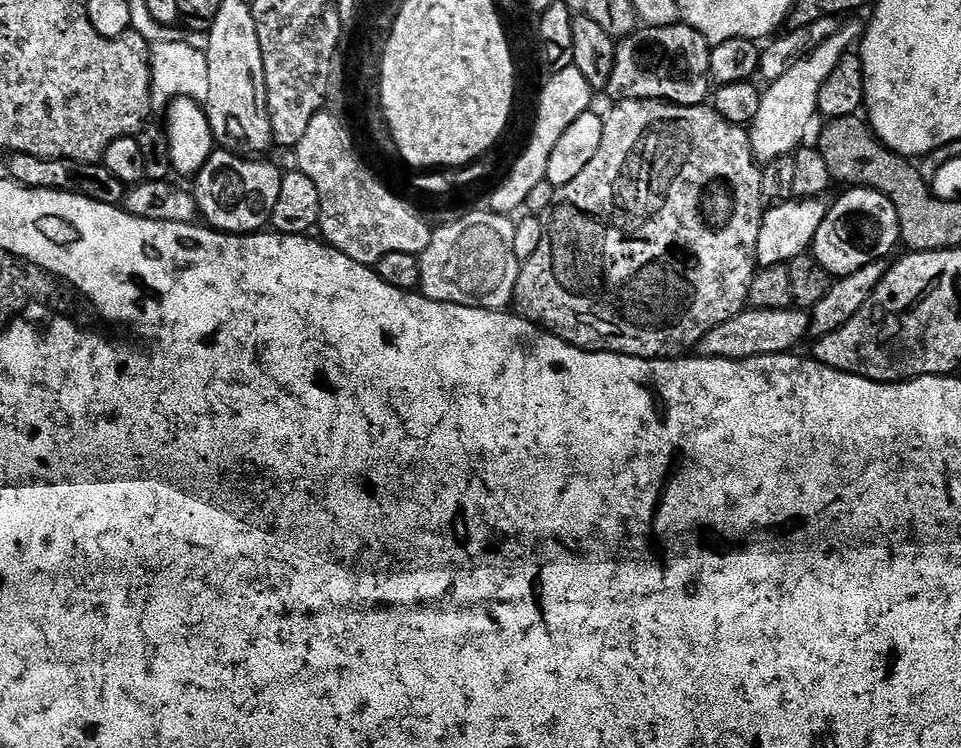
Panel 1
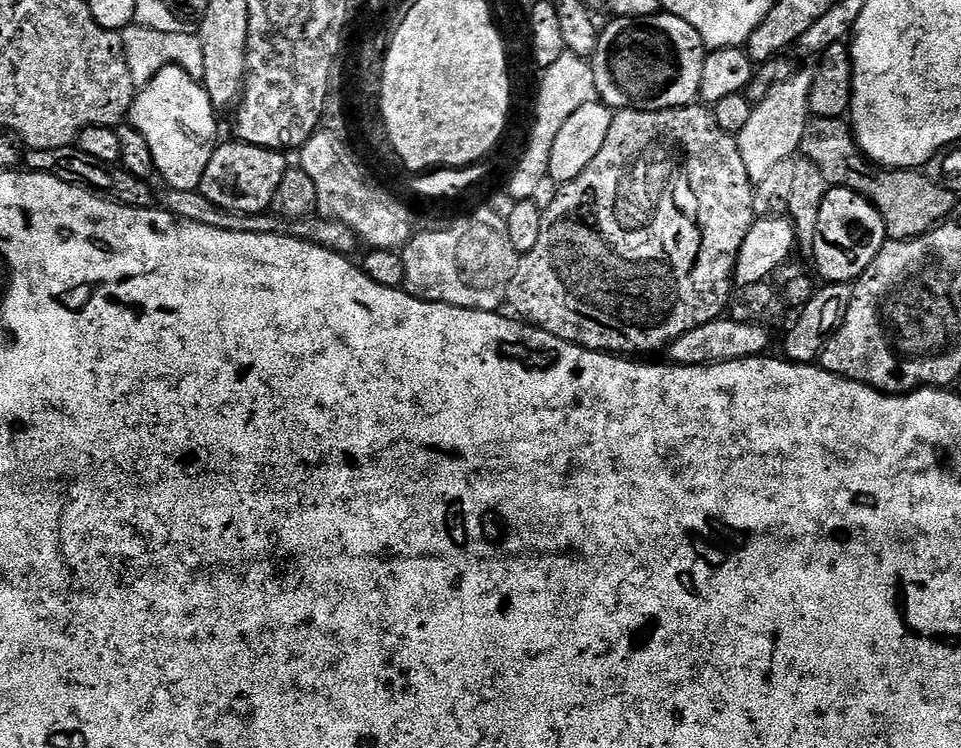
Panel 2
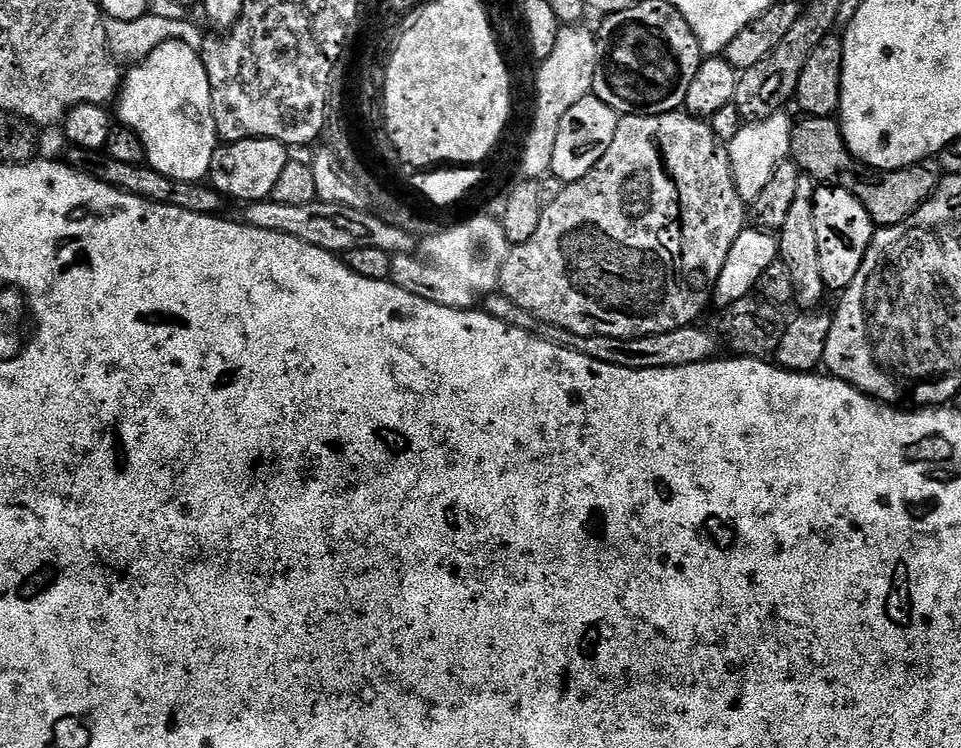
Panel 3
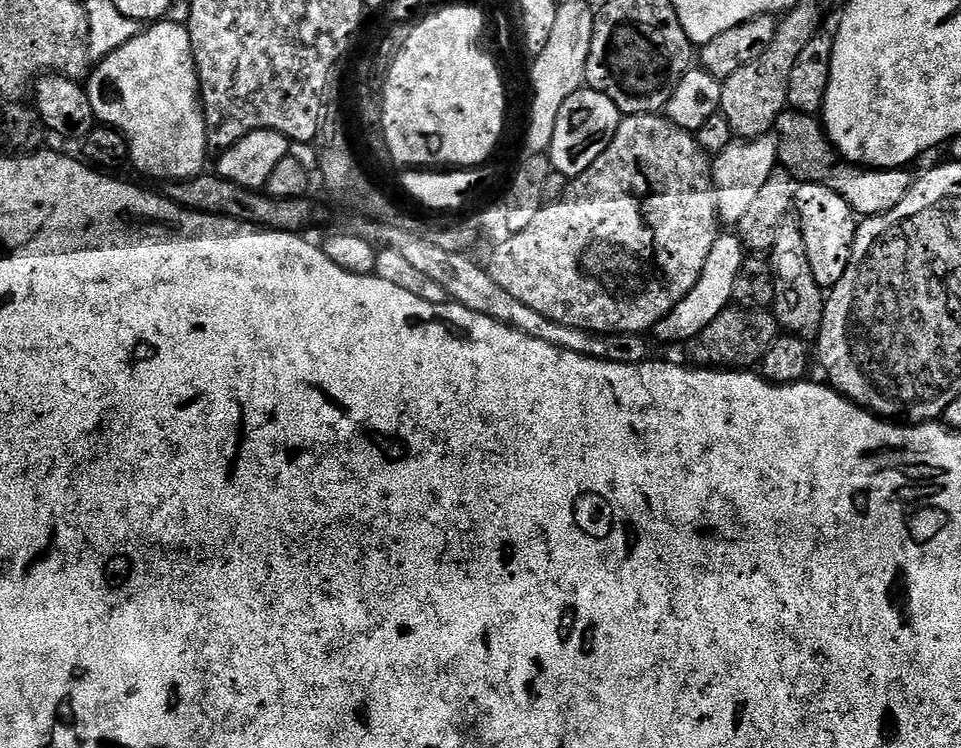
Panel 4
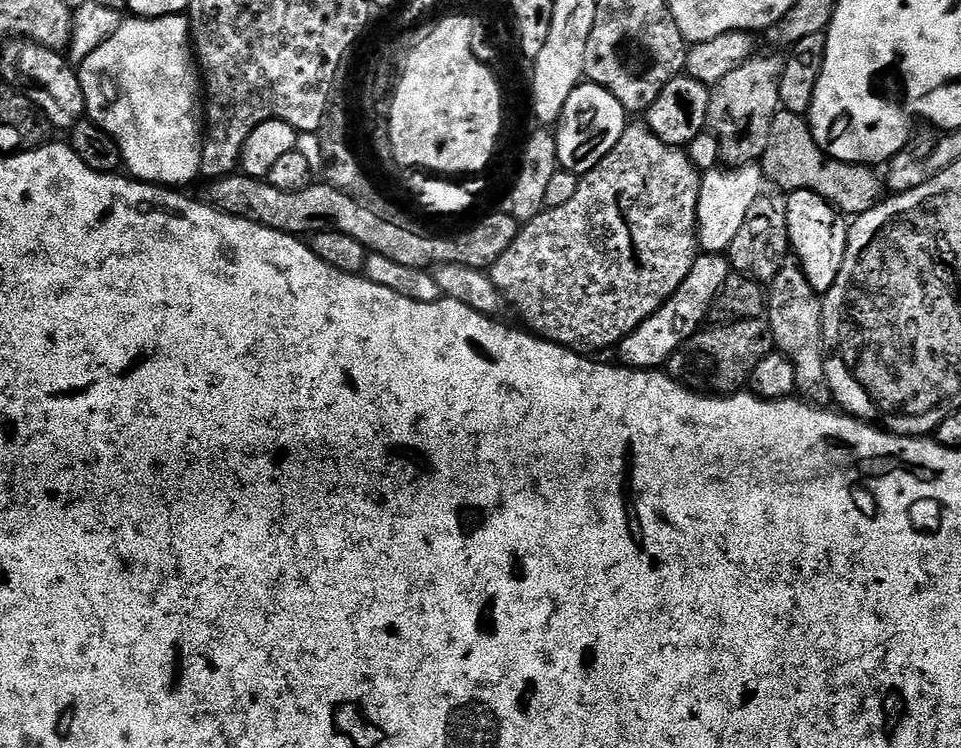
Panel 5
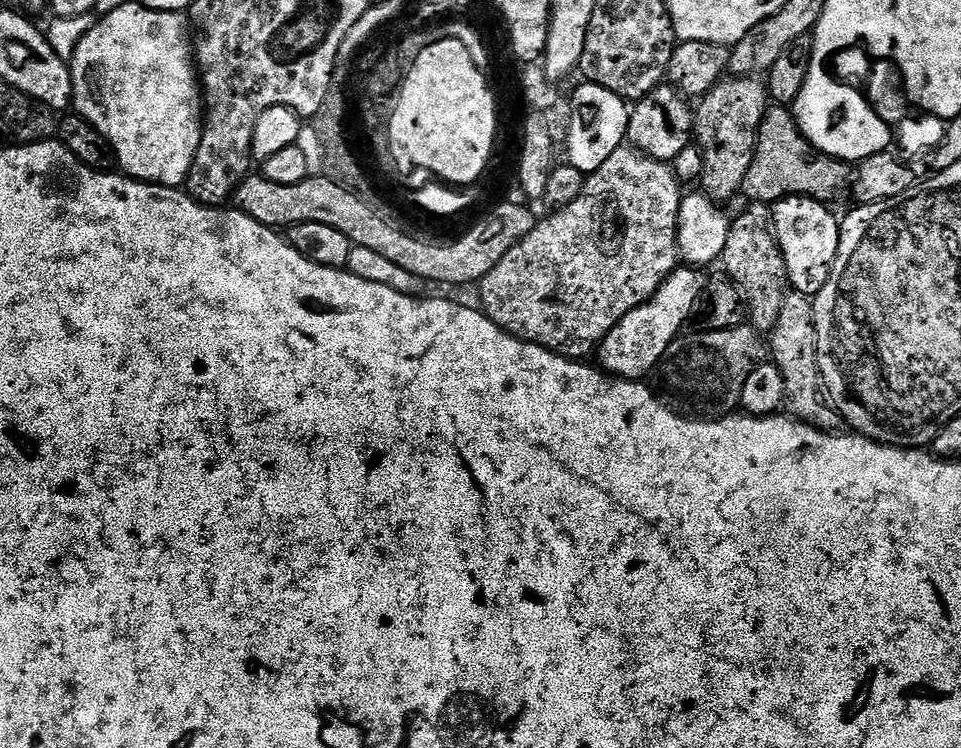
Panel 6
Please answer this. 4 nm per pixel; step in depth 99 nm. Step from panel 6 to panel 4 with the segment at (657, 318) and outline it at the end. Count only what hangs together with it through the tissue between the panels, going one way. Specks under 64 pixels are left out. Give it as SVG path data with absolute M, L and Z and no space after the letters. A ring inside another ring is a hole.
M721 234L714 242L714 250L710 250L710 258L706 258L706 266L702 270L702 278L694 290L670 312L665 320L661 320L654 329L654 335L660 340L693 340L718 314L722 314L734 300L734 284L738 282L738 274L746 259L746 249L739 235Z

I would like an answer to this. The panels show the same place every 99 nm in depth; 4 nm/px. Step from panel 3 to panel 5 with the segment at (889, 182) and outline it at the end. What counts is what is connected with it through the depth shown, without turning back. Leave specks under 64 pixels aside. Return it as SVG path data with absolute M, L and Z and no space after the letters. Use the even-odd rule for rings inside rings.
M783 110L776 113L774 126L770 126L770 142L762 157L765 181L785 194L798 190L810 190L832 204L845 217L855 218L866 214L874 205L881 203L882 176L875 167L867 164L847 164L827 156L814 138L807 119Z

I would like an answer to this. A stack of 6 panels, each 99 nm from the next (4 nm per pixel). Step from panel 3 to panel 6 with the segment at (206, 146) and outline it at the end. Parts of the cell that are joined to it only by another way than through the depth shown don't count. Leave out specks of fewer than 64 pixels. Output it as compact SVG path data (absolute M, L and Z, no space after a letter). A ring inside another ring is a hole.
M129 2L121 8L114 9L112 13L101 15L95 21L92 29L78 42L70 67L72 69L72 104L75 111L85 120L89 120L110 142L110 146L114 146L117 165L133 180L142 180L146 184L160 184L164 188L179 189L187 181L204 133L202 84L198 79L198 68L194 63L194 48L190 43L189 17L182 12L159 12L143 8L138 2Z

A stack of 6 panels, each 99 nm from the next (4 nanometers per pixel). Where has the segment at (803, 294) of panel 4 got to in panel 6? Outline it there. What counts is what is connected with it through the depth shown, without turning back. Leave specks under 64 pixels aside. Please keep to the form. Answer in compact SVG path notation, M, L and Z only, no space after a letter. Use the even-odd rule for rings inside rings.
M792 290L784 297L782 314L778 314L776 327L770 333L770 360L782 370L782 382L786 382L784 408L793 420L814 426L823 432L840 432L846 421L836 409L830 390L822 378L818 366L818 334L814 322L814 306L809 297Z

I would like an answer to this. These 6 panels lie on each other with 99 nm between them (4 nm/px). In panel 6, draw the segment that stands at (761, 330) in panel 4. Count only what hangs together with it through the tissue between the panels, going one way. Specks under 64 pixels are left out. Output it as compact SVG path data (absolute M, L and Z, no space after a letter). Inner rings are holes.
M751 326L717 332L696 330L693 333L693 336L677 336L660 359L659 391L677 409L693 417L719 420L721 416L731 416L740 408L746 378L750 378L753 370L765 359L765 337Z

